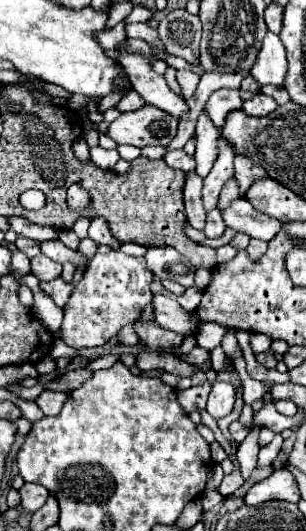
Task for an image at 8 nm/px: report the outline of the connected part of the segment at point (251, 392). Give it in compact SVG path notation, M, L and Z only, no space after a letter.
M243 371L241 375L241 381L243 381L243 403L245 405L253 405L261 395L263 395L263 383L251 379L247 375L247 371Z

